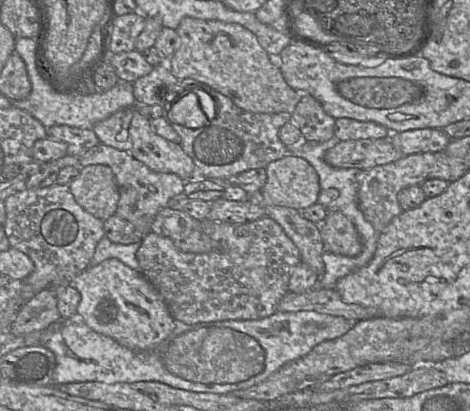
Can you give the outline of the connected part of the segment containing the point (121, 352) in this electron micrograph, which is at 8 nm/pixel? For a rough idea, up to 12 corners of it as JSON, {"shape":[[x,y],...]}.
{"shape":[[317,311],[182,326],[133,351],[78,316],[53,384],[232,394],[361,320]]}

